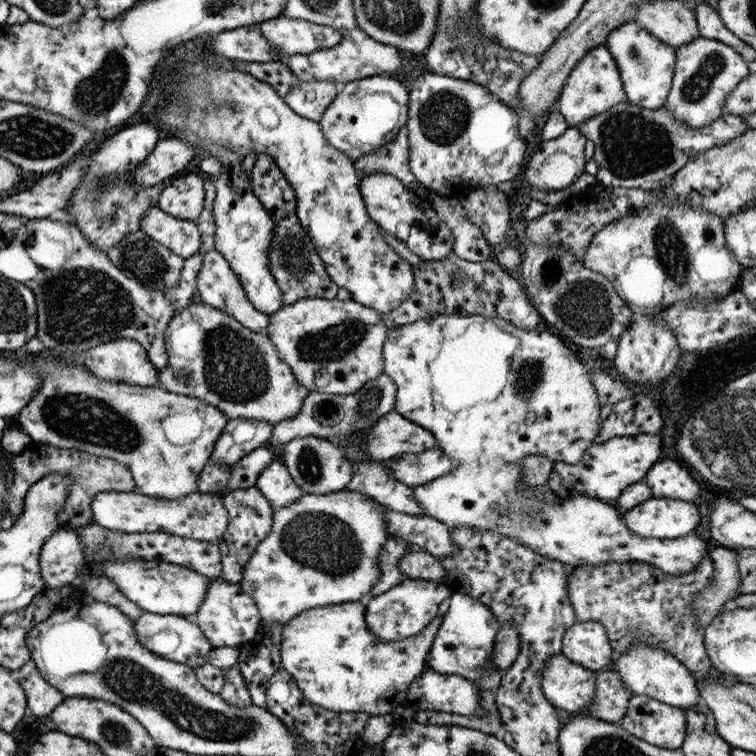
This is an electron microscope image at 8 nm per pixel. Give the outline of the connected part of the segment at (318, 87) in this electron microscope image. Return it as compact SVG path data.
M237 60L234 68L239 71L246 71L249 73L249 76L259 79L259 82L268 84L295 114L316 123L319 122L321 115L325 112L325 108L329 106L329 102L335 98L335 94L337 94L340 86L340 84L326 80L301 81L301 79L291 73L291 69L287 67L284 60L264 63L250 63Z

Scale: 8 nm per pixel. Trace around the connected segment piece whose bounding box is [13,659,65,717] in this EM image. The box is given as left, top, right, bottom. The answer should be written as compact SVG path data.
M31 659L14 671L13 677L23 689L26 708L31 710L35 717L50 715L65 698L63 693L50 686L39 675Z

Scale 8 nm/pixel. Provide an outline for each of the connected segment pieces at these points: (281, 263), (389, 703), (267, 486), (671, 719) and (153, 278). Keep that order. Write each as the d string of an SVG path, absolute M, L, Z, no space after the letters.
M259 153L251 170L251 191L261 202L261 207L271 214L276 222L274 238L270 243L268 255L268 267L273 279L280 289L283 305L293 304L302 299L336 299L338 285L331 281L325 266L314 250L314 245L302 228L295 214L295 191L287 183L283 173L279 173L279 167L267 157L267 153Z
M360 601L327 604L319 608L307 608L287 620L281 627L279 640L280 667L291 675L303 697L324 711L379 715L392 712L405 701L408 684L426 668L427 652L437 634L441 617L435 615L429 624L415 636L398 641L381 641L367 629Z
M280 459L273 460L257 474L253 486L257 487L272 508L284 507L295 503L302 495L307 494L295 485L287 467Z
M632 695L620 728L656 747L679 750L686 736L686 719L679 708L644 695Z
M140 229L123 236L118 244L106 251L108 260L130 280L149 291L164 290L178 282L184 260L147 237Z

